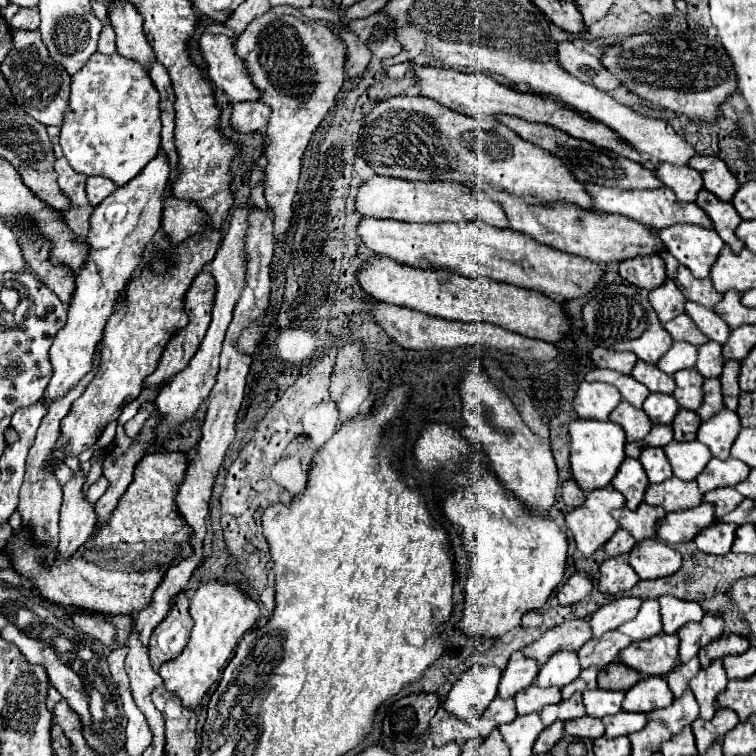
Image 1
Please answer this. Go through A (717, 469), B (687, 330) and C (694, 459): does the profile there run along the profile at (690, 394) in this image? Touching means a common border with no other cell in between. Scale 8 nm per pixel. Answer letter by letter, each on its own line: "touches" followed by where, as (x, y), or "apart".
A: apart
B: apart
C: apart

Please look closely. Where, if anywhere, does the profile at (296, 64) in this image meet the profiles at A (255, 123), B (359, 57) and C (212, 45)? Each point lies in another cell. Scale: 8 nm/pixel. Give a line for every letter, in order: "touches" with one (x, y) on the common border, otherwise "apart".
A: touches (268, 114)
B: touches (345, 55)
C: touches (245, 71)

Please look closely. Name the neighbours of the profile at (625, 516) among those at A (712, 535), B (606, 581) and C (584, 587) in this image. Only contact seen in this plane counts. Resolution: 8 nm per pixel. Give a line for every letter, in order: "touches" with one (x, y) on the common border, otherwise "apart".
A: apart
B: apart
C: apart

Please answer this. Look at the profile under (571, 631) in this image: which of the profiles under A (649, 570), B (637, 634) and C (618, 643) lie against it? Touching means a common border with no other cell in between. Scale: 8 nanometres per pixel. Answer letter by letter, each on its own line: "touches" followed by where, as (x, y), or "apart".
A: apart
B: apart
C: touches (583, 643)

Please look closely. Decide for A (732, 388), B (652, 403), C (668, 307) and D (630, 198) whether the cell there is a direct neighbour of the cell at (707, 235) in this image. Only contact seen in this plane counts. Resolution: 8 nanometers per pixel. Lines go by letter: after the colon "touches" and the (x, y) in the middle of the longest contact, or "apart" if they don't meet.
A: apart
B: apart
C: apart
D: touches (685, 223)

